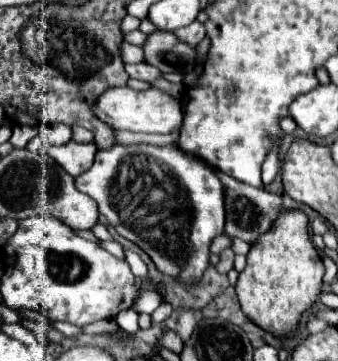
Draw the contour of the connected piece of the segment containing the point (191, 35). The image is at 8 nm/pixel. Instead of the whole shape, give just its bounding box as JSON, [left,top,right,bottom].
[174,21,206,47]

